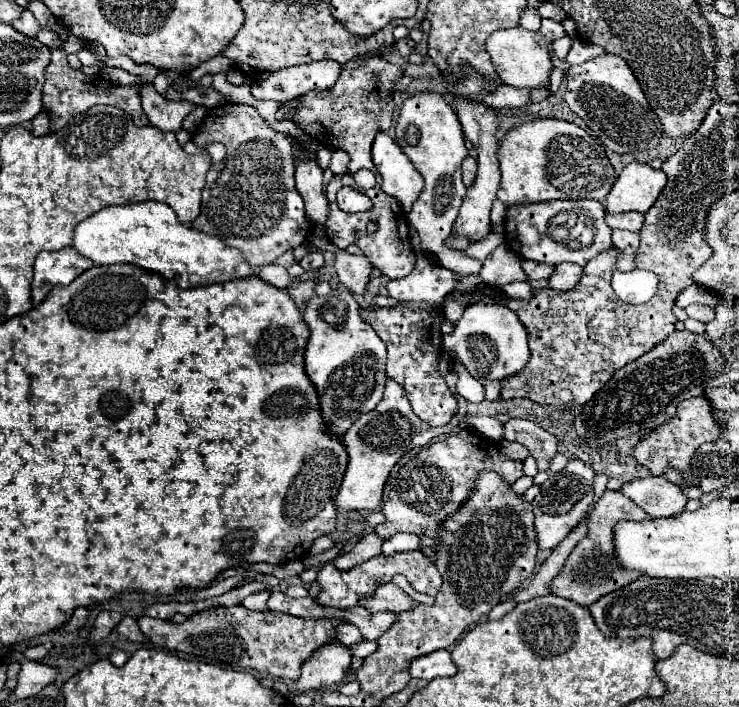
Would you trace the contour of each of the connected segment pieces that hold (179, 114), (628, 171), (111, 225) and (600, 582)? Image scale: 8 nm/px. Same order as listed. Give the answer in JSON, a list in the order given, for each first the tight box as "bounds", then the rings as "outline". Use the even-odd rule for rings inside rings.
[{"bounds":[140,83,196,131],"outline":[[[146,83],[140,85],[140,101],[142,109],[150,121],[150,125],[162,129],[162,131],[178,131],[182,129],[182,119],[196,107],[190,101],[170,101],[156,93],[156,89]]]},{"bounds":[606,163,668,213],"outline":[[[630,163],[618,175],[612,191],[606,197],[606,211],[646,213],[662,193],[668,177],[662,169],[652,169],[648,163]]]},{"bounds":[70,201,254,289],"outline":[[[160,201],[100,209],[96,215],[90,215],[76,225],[70,247],[82,257],[88,257],[94,265],[132,263],[166,279],[176,279],[182,289],[254,275],[254,269],[244,261],[240,251],[224,245],[216,237],[180,223],[174,209]]]},{"bounds":[550,491,650,607],"outline":[[[606,491],[594,503],[594,507],[588,513],[588,533],[586,533],[586,537],[574,547],[574,551],[566,559],[560,575],[552,581],[552,585],[550,585],[552,595],[566,597],[566,599],[572,599],[572,601],[588,607],[594,601],[598,601],[602,595],[606,595],[610,591],[616,591],[616,589],[620,589],[620,587],[624,587],[624,585],[628,585],[628,583],[632,583],[640,577],[640,573],[624,571],[614,559],[612,527],[620,519],[642,521],[642,519],[650,519],[650,517],[634,501],[630,501],[626,495],[622,495],[620,491]]]}]

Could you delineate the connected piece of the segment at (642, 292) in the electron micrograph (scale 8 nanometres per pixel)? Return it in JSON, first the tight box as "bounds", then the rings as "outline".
{"bounds":[612,269,658,305],"outline":[[[634,269],[634,271],[628,271],[628,273],[614,271],[612,283],[614,283],[616,295],[622,301],[632,303],[632,305],[642,305],[642,303],[646,303],[654,297],[658,279],[652,271]]]}

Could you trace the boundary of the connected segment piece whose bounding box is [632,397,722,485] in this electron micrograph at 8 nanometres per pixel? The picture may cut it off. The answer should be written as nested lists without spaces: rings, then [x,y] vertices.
[[[694,397],[684,403],[680,403],[678,413],[664,425],[660,425],[656,431],[652,431],[648,437],[644,437],[636,447],[634,447],[634,459],[650,469],[652,475],[662,475],[666,467],[676,467],[684,473],[688,483],[698,483],[690,475],[690,457],[692,453],[706,441],[716,441],[722,435],[722,425],[712,419],[712,405],[704,397]]]

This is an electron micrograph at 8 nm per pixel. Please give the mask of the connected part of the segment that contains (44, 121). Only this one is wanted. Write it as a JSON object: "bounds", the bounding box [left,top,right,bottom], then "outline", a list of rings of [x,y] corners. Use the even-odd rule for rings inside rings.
{"bounds":[32,111,48,135],"outline":[[[40,111],[40,113],[32,119],[32,133],[34,133],[34,135],[44,135],[44,133],[48,133],[48,115],[44,115],[44,111]]]}

